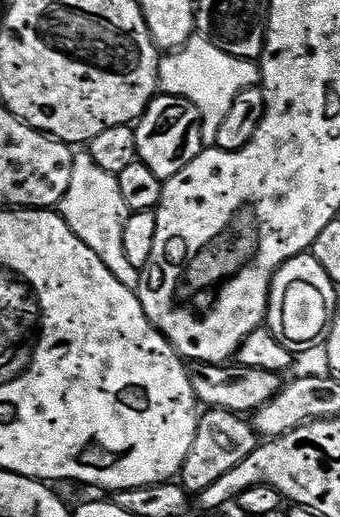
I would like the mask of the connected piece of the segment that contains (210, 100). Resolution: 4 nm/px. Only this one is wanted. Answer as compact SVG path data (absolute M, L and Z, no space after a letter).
M201 34L190 37L183 48L167 51L158 62L158 91L164 96L184 98L200 110L202 119L202 147L213 148L216 145L216 134L220 134L220 125L232 110L236 98L244 90L257 88L260 84L260 68L253 60L236 58L228 50L220 50L210 39Z

